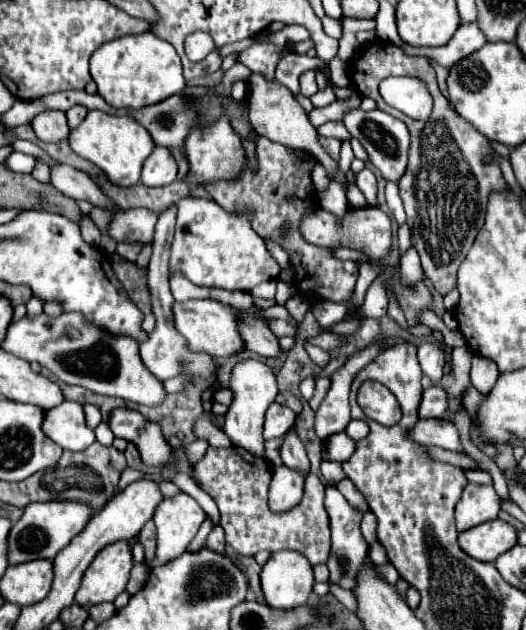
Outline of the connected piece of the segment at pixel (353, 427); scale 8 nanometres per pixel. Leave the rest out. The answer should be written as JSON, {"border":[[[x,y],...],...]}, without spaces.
{"border":[[[351,420],[351,422],[347,424],[347,428],[345,428],[345,434],[347,434],[349,438],[353,438],[353,440],[365,438],[367,432],[369,432],[369,426],[367,426],[363,420]]]}

